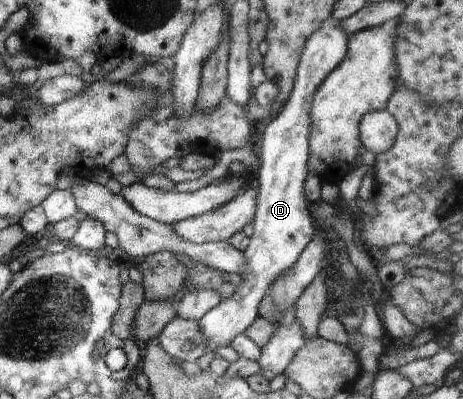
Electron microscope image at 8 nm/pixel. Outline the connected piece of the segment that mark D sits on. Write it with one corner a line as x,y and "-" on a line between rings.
320,27
304,46
290,97
282,109
270,118
262,131
258,172
257,210
254,232
249,237
248,247
243,254
247,265
241,274
245,283
235,288
234,296
222,300
216,307
199,319
202,333
207,338
206,352
217,354
218,347
231,345
232,340
244,334
246,328
259,316
258,304
264,292
284,270
295,265
300,254
314,235
313,219
308,210
309,201
304,193
309,160
309,139
311,127
311,107
317,87
330,72
345,58
350,39
340,27

